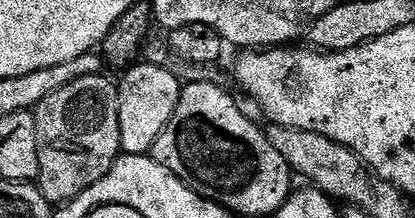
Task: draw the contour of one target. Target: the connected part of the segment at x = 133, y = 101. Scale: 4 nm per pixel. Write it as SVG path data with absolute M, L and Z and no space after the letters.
M136 62L122 73L118 81L119 117L121 118L121 146L128 156L145 156L161 138L161 130L169 126L173 110L177 110L181 80L170 67Z

